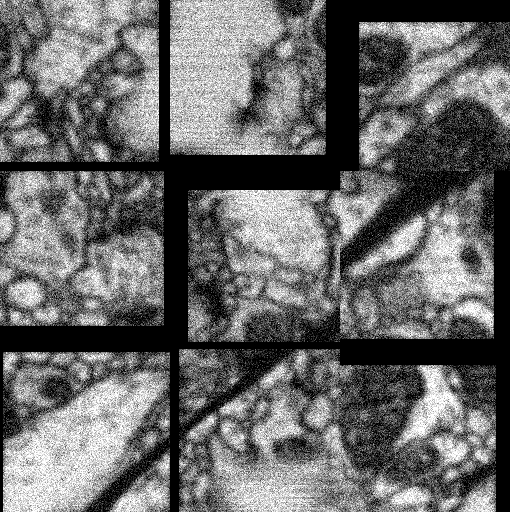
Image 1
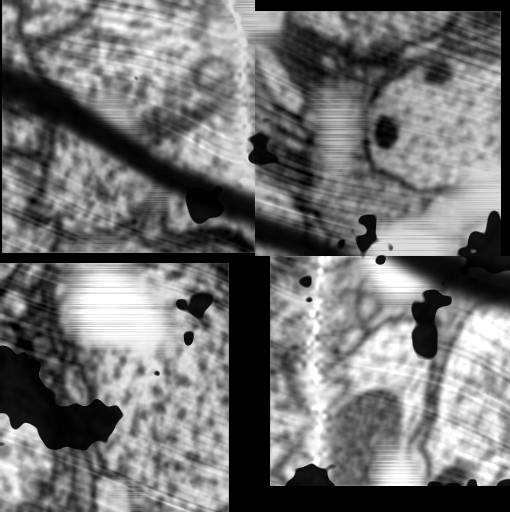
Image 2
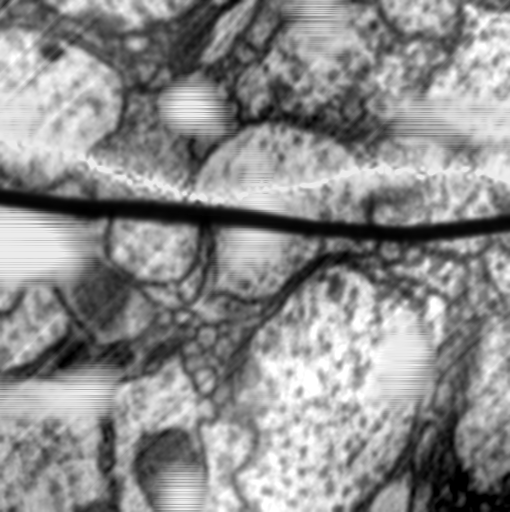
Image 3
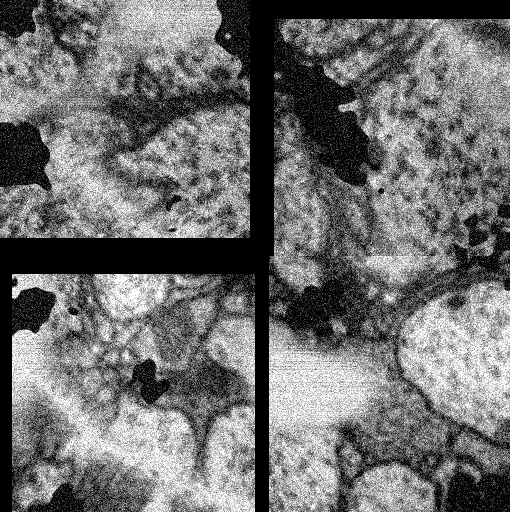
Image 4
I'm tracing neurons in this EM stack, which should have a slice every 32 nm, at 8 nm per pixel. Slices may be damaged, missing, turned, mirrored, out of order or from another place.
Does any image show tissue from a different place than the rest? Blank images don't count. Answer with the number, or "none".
1

